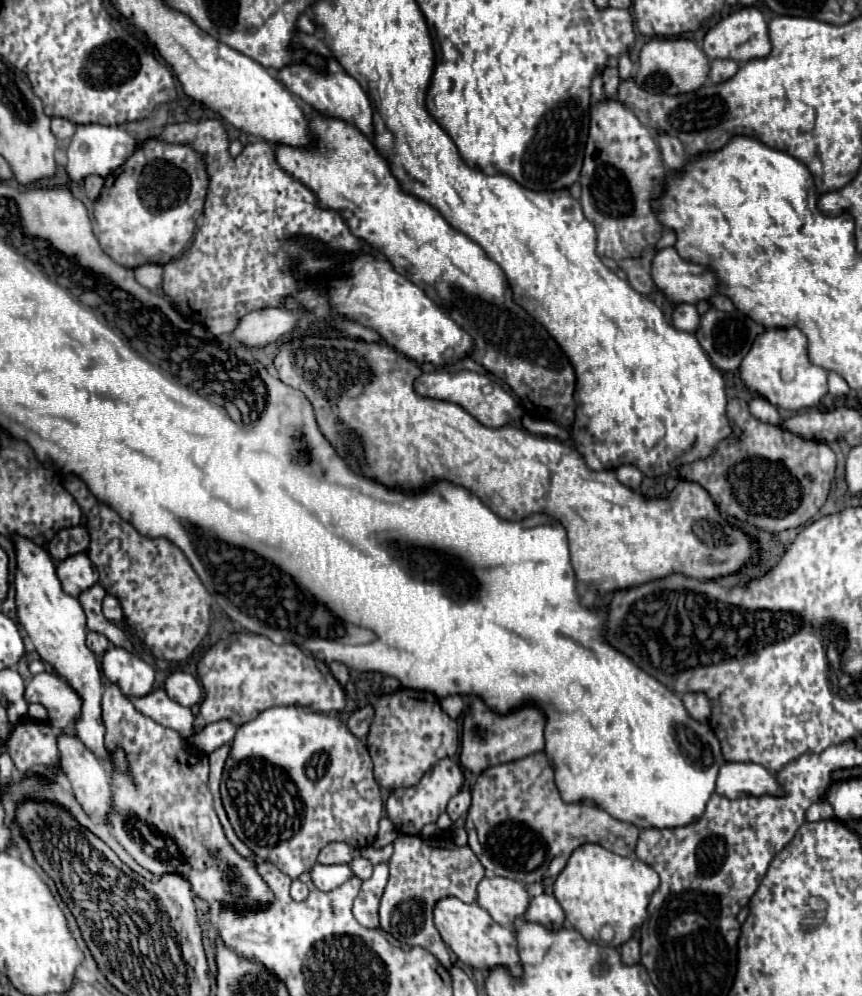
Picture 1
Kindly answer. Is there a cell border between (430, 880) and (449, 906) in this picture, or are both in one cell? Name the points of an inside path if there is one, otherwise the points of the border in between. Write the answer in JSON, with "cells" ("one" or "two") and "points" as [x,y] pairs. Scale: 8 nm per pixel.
{"cells":"two","points":[[452,955],[434,924],[433,911],[435,903],[439,899],[448,896],[458,897],[465,903],[471,904],[475,902]]}

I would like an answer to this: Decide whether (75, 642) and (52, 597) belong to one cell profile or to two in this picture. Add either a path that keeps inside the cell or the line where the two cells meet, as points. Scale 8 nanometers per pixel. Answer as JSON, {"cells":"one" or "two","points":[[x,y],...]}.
{"cells":"one","points":[[60,614]]}

